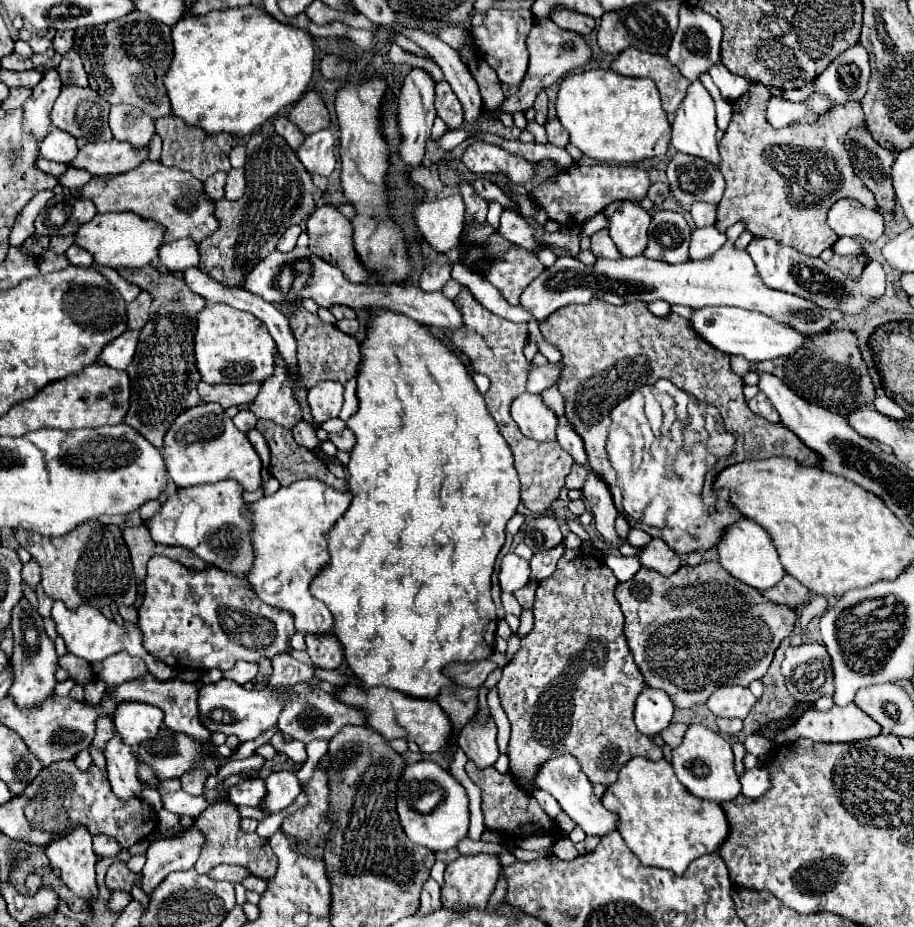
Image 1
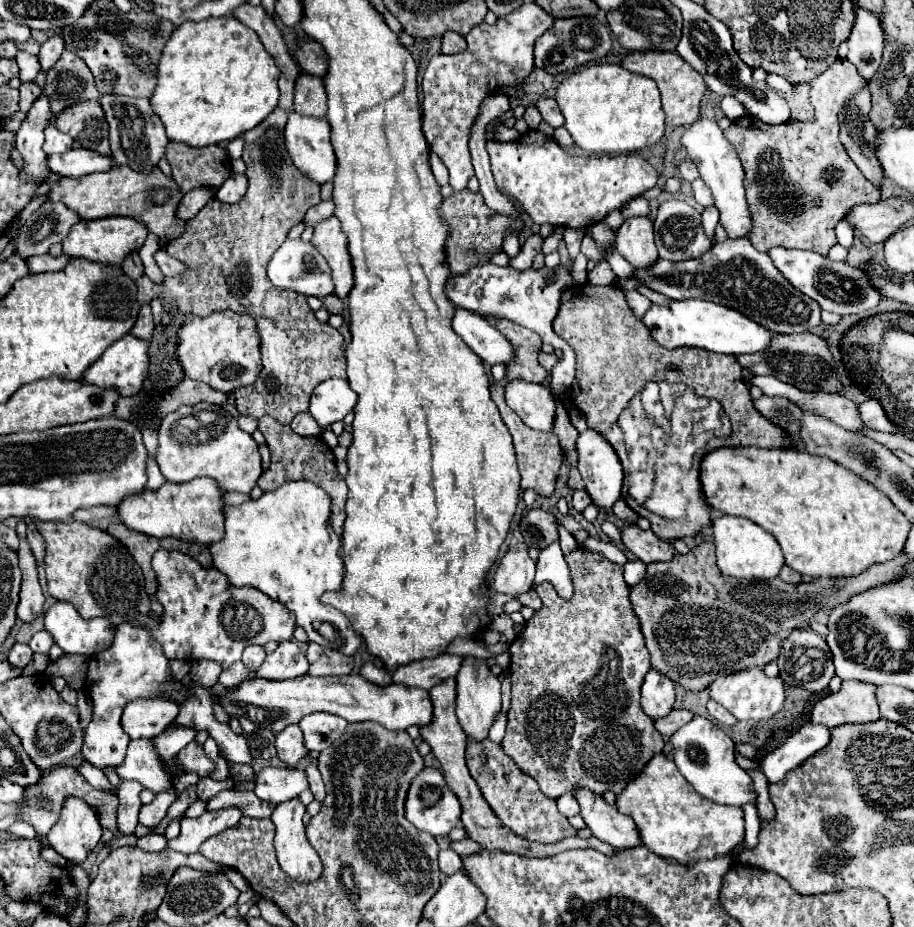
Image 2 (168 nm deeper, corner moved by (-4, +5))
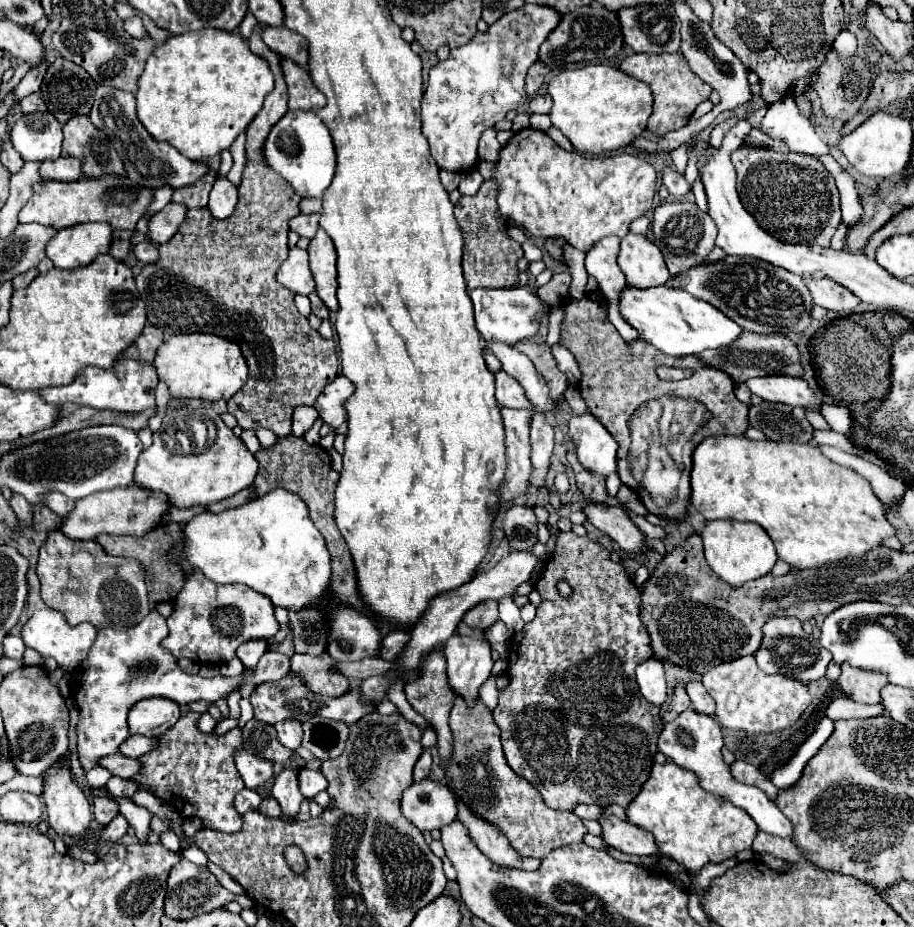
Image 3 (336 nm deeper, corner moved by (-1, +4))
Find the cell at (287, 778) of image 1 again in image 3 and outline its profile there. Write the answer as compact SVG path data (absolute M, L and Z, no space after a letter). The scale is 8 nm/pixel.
M287 719L287 721L281 721L275 725L277 729L277 735L279 735L279 741L295 751L299 745L301 745L301 737L303 737L303 729L301 729L301 721L297 719Z

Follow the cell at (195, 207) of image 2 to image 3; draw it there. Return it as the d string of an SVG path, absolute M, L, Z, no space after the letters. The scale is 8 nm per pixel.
M165 205L159 213L155 213L149 221L149 233L147 237L153 241L153 243L159 243L163 245L165 241L169 241L173 237L173 233L179 229L183 217L185 217L187 209L181 207L181 205Z

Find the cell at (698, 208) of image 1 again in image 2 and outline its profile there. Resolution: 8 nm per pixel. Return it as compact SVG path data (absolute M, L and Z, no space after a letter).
M700 178L692 182L692 190L694 190L694 200L696 200L700 206L704 206L704 208L708 208L708 206L714 206L712 192L708 190L708 186L706 186L706 184L704 184Z

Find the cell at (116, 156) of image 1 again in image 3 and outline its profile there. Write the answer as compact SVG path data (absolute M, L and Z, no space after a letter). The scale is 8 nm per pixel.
M59 157L57 161L43 161L39 167L39 175L43 179L55 181L77 181L81 173L81 161L73 157Z

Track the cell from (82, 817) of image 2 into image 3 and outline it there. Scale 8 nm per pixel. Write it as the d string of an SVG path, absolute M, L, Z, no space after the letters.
M65 755L57 757L57 761L53 761L43 773L45 779L43 779L41 797L43 797L45 805L47 805L47 821L59 835L83 837L87 833L87 829L89 829L89 823L91 823L91 805L89 805L85 793L73 781L69 767L63 765L63 759L65 759Z

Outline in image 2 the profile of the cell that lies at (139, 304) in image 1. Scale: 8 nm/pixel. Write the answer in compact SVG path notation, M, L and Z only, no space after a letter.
M144 304L142 308L140 308L140 312L138 312L138 320L136 320L136 324L134 324L134 328L130 330L132 334L138 334L142 340L150 340L150 336L152 336L152 328L154 328L154 318L152 318L152 310L150 310L150 306L148 304Z

